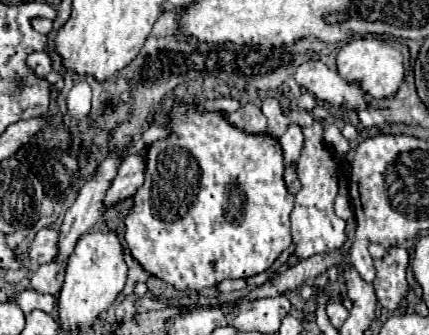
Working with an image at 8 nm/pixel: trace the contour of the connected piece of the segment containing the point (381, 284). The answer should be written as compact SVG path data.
M389 247L387 255L375 259L373 287L383 309L397 311L409 291L407 283L409 251L405 247Z

